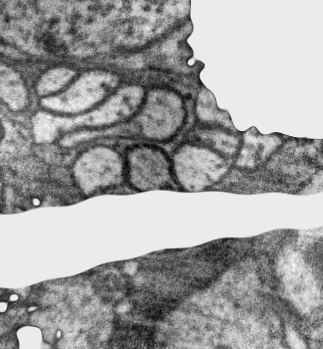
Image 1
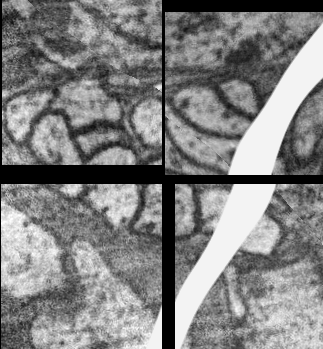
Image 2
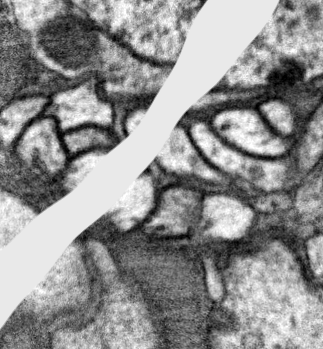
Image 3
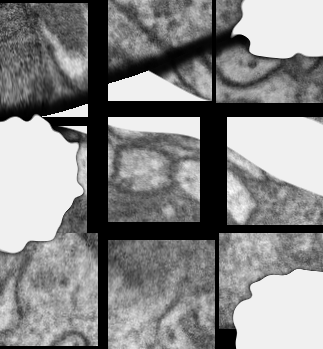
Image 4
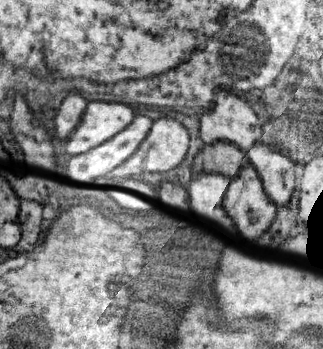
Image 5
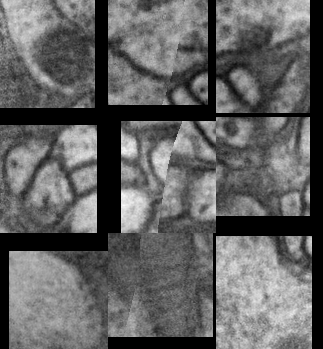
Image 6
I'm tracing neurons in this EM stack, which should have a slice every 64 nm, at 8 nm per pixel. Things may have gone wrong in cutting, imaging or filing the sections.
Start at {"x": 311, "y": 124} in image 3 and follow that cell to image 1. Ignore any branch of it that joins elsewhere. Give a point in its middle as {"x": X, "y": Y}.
{"x": 6, "y": 81}

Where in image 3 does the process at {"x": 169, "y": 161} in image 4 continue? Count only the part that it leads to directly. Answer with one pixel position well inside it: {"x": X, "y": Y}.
{"x": 176, "y": 215}

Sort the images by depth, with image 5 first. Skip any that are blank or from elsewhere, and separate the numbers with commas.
5, 6, 3, 2, 1, 4

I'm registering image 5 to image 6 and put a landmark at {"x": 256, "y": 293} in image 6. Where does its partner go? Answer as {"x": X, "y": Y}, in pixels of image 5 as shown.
{"x": 69, "y": 277}

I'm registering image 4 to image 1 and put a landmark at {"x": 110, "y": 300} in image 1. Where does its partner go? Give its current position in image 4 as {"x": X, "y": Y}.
{"x": 203, "y": 288}

